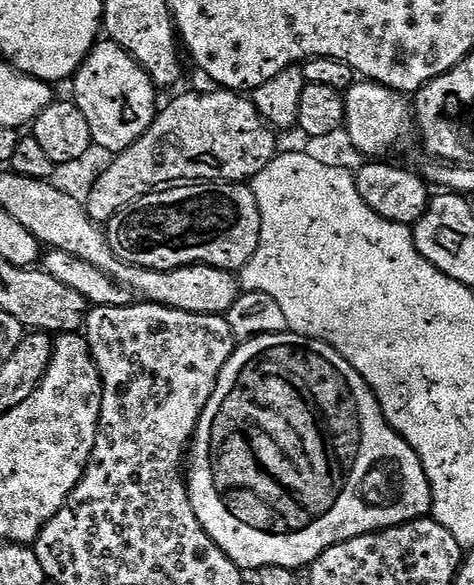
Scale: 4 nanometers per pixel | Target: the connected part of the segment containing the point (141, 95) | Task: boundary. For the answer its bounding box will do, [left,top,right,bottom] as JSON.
[72,39,159,155]

